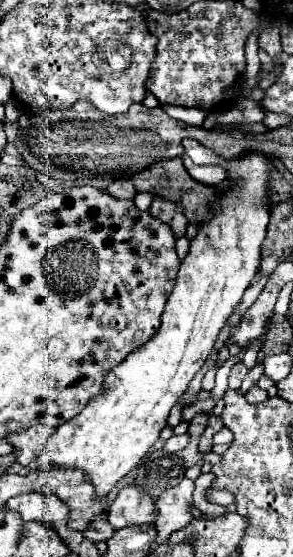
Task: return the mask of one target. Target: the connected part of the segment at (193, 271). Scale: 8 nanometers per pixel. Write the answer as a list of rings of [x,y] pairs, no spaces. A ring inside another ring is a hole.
[[[185,138],[183,140],[185,154],[195,164],[217,164],[223,166],[229,172],[229,178],[235,180],[235,188],[227,190],[217,204],[213,206],[213,220],[199,228],[197,236],[193,238],[189,252],[185,260],[181,262],[177,284],[167,300],[163,322],[159,332],[143,346],[133,350],[121,364],[117,364],[105,378],[105,390],[95,396],[83,412],[79,412],[75,418],[59,426],[49,442],[45,444],[43,452],[37,458],[37,470],[51,470],[51,468],[77,468],[83,470],[87,482],[95,490],[95,498],[103,500],[117,482],[131,472],[139,460],[149,452],[149,448],[159,440],[161,430],[165,428],[165,420],[169,416],[169,410],[177,404],[177,400],[185,394],[191,378],[199,372],[203,362],[213,350],[213,344],[225,326],[229,314],[235,310],[235,306],[241,302],[241,296],[247,286],[251,286],[251,280],[257,274],[257,266],[261,262],[261,244],[267,232],[269,224],[269,190],[267,190],[267,178],[271,162],[265,154],[243,154],[241,158],[225,160],[217,158],[209,148],[201,146],[197,140]]]

